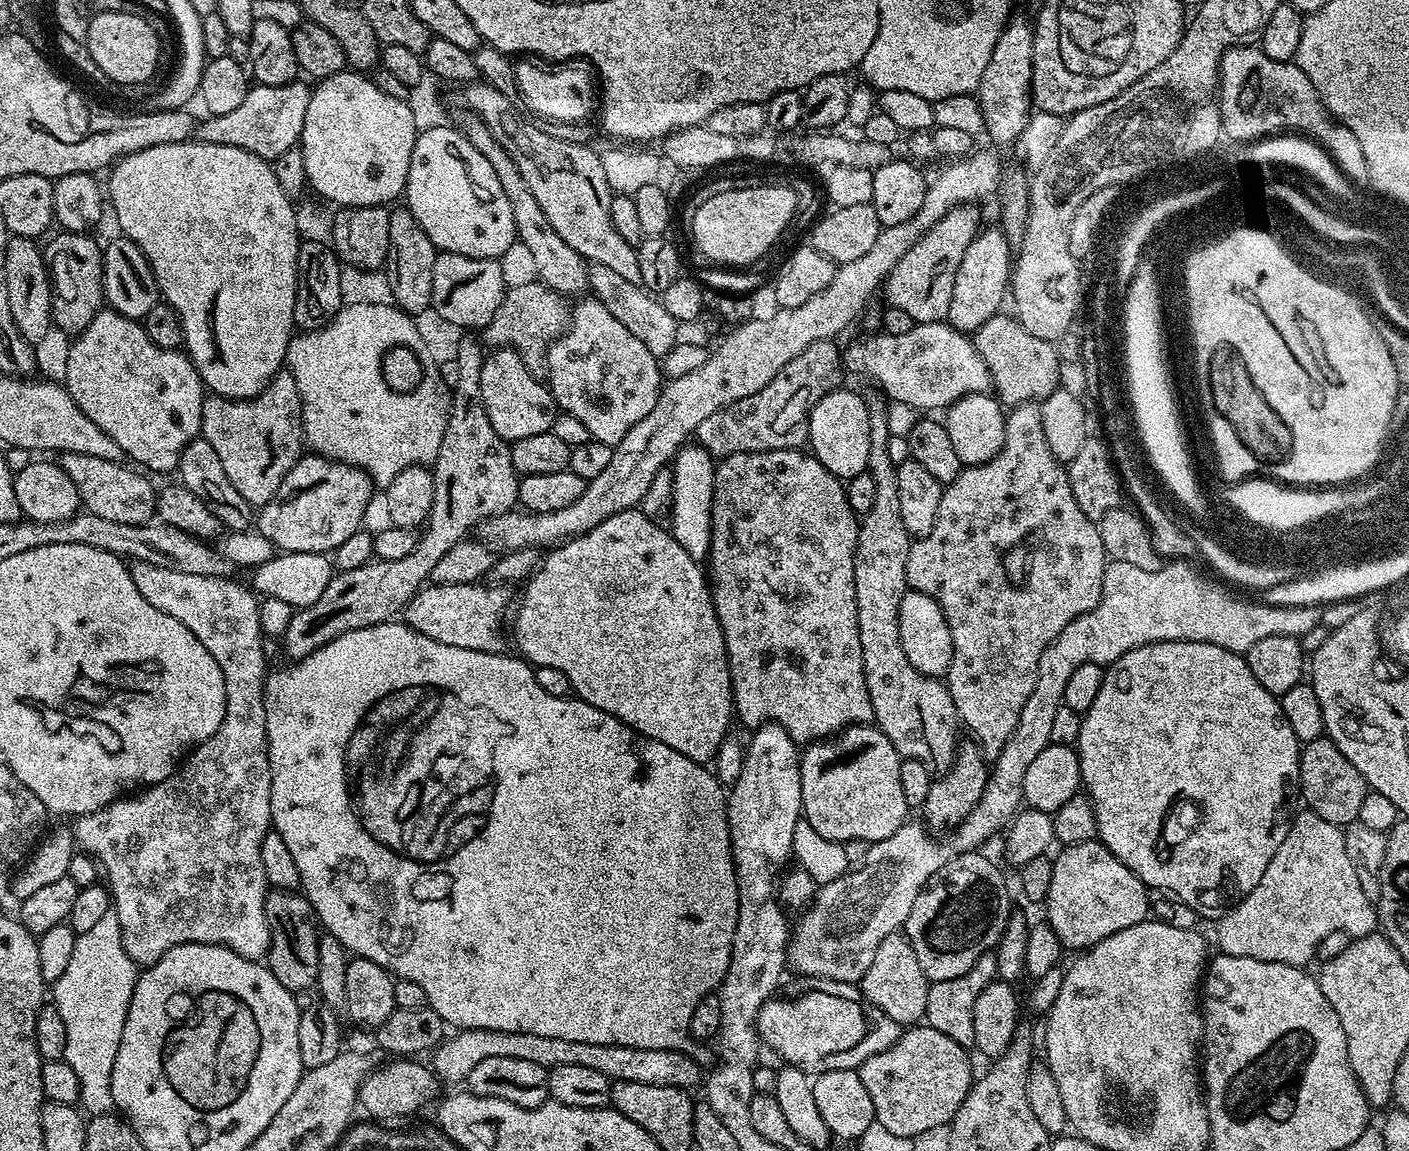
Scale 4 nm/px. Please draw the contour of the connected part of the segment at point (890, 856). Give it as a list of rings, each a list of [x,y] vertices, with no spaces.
[[[1111,561],[1102,582],[1102,598],[1094,610],[1074,618],[1054,642],[1042,654],[1040,663],[1040,677],[1034,686],[1034,694],[1026,698],[1026,706],[1022,706],[1022,718],[1018,718],[1018,726],[998,758],[991,765],[986,782],[986,790],[982,790],[982,798],[966,814],[961,824],[951,829],[949,840],[935,840],[933,833],[923,823],[906,822],[890,838],[878,840],[868,845],[868,853],[859,866],[853,867],[843,876],[834,878],[834,882],[819,885],[812,903],[799,913],[800,921],[795,921],[788,938],[788,964],[796,967],[802,975],[817,980],[833,980],[859,985],[864,979],[866,970],[870,970],[870,962],[874,962],[874,954],[882,938],[892,932],[900,932],[908,921],[910,910],[914,910],[914,898],[928,885],[928,879],[938,869],[957,856],[959,852],[977,851],[985,842],[997,835],[996,831],[1007,829],[1013,817],[1024,804],[1024,783],[1026,782],[1026,769],[1030,762],[1042,754],[1047,744],[1052,743],[1050,730],[1054,713],[1064,703],[1066,681],[1070,674],[1078,670],[1083,664],[1098,664],[1107,666],[1112,664],[1122,654],[1134,650],[1138,646],[1157,644],[1167,640],[1189,640],[1190,642],[1210,642],[1214,646],[1222,646],[1231,652],[1247,654],[1254,642],[1262,642],[1262,638],[1271,636],[1295,636],[1297,638],[1306,634],[1308,630],[1320,623],[1321,609],[1314,605],[1281,606],[1281,604],[1266,604],[1252,600],[1239,600],[1220,588],[1215,588],[1208,580],[1203,580],[1188,564],[1165,563],[1162,570],[1141,570],[1138,566],[1129,566],[1126,562]]]

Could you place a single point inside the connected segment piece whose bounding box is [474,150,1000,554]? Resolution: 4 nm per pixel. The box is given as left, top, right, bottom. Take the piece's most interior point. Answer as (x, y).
(754, 353)

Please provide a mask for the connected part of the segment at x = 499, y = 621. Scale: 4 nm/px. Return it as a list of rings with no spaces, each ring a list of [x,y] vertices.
[[[484,582],[462,585],[429,583],[412,595],[403,610],[402,620],[409,628],[418,630],[418,634],[426,634],[446,646],[462,646],[479,652],[504,652],[506,632],[500,627],[503,624],[505,627],[510,612],[507,591],[507,587]]]

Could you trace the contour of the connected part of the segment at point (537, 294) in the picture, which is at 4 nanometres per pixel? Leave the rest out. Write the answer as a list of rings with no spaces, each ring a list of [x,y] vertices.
[[[535,282],[526,286],[514,286],[508,288],[502,298],[502,306],[498,306],[498,314],[482,330],[482,340],[489,349],[512,348],[520,354],[522,362],[525,364],[529,374],[539,377],[545,371],[548,359],[548,348],[553,340],[564,331],[568,320],[568,308],[561,295],[548,288],[541,282]]]

